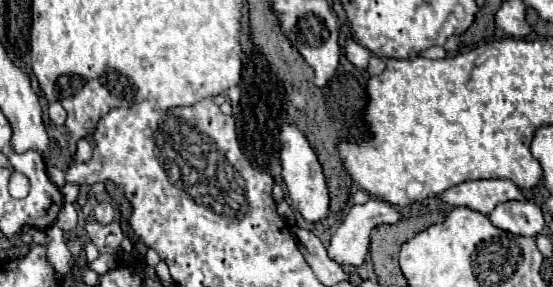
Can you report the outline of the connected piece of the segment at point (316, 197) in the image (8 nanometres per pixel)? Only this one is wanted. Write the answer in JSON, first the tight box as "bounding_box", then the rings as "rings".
{"bounding_box":[281,124,329,222],"rings":[[[283,124],[281,128],[281,168],[283,168],[283,182],[291,196],[291,204],[301,212],[307,222],[319,222],[329,214],[329,192],[327,182],[321,170],[321,164],[311,150],[307,138],[301,134],[297,126]]]}

